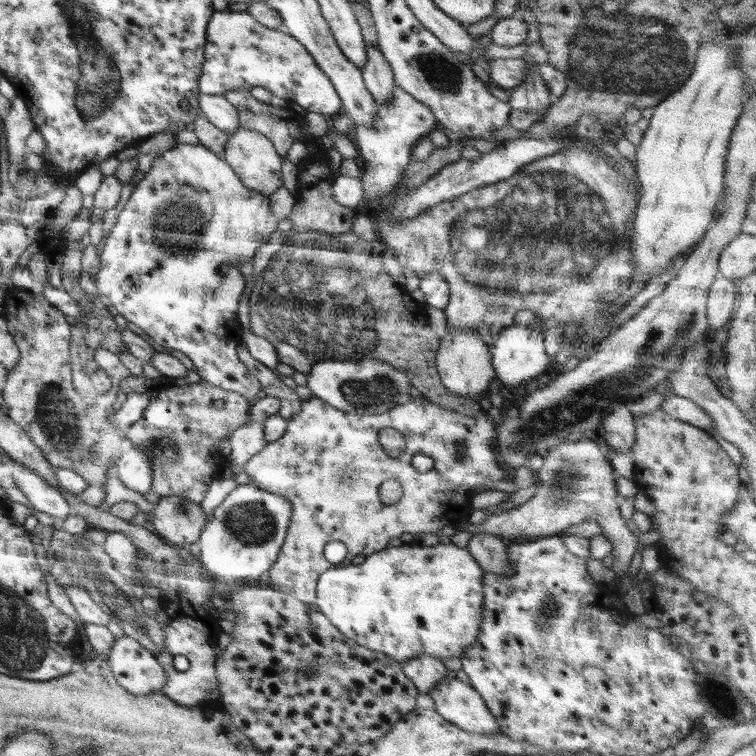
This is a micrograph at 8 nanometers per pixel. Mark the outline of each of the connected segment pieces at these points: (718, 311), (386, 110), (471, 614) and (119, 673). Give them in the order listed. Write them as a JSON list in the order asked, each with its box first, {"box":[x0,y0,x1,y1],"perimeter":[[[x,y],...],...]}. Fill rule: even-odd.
[{"box":[706,274,737,329],"perimeter":[[[718,274],[707,294],[706,314],[709,329],[722,328],[734,313],[737,300],[737,281]]]},{"box":[354,85,437,202],"perimeter":[[[396,85],[392,102],[386,106],[378,106],[373,126],[358,125],[356,127],[354,140],[358,149],[358,159],[362,160],[366,166],[364,177],[361,179],[365,192],[363,200],[372,202],[375,198],[376,200],[381,198],[385,202],[386,196],[398,188],[403,170],[412,159],[413,147],[437,129],[437,120],[430,109]]]},{"box":[314,543,484,663],"perimeter":[[[406,543],[375,552],[361,564],[340,564],[326,570],[318,578],[314,604],[342,634],[400,663],[423,654],[439,659],[459,657],[478,636],[483,609],[484,574],[467,548],[460,548],[454,543],[433,546]]]},{"box":[108,636,166,694],"perimeter":[[[129,636],[115,639],[108,663],[116,682],[130,694],[160,693],[166,672],[156,657]]]}]

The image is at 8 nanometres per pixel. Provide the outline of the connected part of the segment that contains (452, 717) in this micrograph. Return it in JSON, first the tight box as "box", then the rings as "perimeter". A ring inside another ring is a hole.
{"box":[427,676,500,733],"perimeter":[[[446,676],[427,694],[434,701],[434,710],[452,725],[468,732],[500,733],[496,719],[472,685]]]}

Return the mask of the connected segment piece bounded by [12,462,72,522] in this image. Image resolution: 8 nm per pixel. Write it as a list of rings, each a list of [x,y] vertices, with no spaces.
[[[16,462],[12,478],[18,490],[30,502],[31,508],[49,515],[59,522],[72,514],[72,510],[68,506],[68,502],[64,500],[62,493],[58,492],[56,488],[52,488],[50,484],[46,484],[34,470]]]

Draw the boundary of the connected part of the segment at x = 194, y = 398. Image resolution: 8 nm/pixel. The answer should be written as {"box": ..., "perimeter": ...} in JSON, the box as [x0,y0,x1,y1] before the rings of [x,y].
{"box":[124,381,252,505],"perimeter":[[[208,381],[199,383],[179,382],[170,384],[167,389],[151,397],[149,405],[138,419],[124,431],[124,438],[142,450],[150,459],[152,466],[152,485],[150,491],[161,497],[180,496],[200,505],[212,481],[222,478],[222,470],[229,465],[227,458],[218,449],[222,439],[229,439],[236,429],[246,424],[252,402],[234,391],[214,386]]]}

